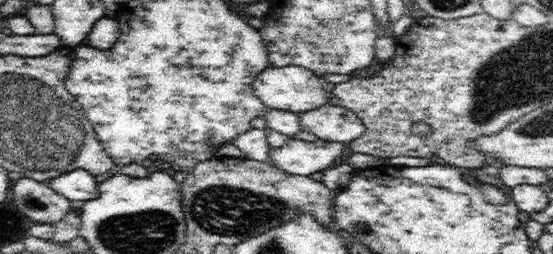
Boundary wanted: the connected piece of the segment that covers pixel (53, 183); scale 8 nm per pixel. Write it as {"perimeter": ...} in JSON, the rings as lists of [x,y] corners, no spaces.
{"perimeter":[[[77,169],[48,181],[49,186],[71,200],[93,200],[99,196],[95,177],[85,169]]]}

